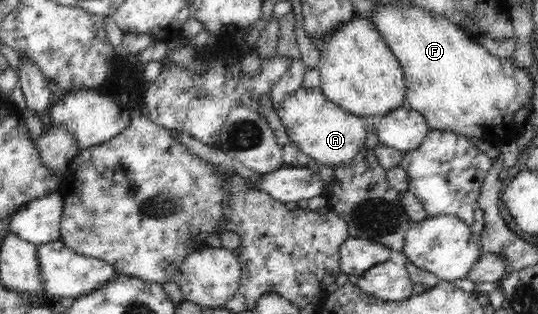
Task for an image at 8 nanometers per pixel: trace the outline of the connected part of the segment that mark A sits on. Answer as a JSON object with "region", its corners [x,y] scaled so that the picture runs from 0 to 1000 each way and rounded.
{"region":[[[595,280],[554,283],[528,315],[513,360],[530,404],[537,449],[576,506],[586,506],[593,525],[617,538],[651,525],[665,481],[678,465],[682,379],[647,360],[610,322]]]}

